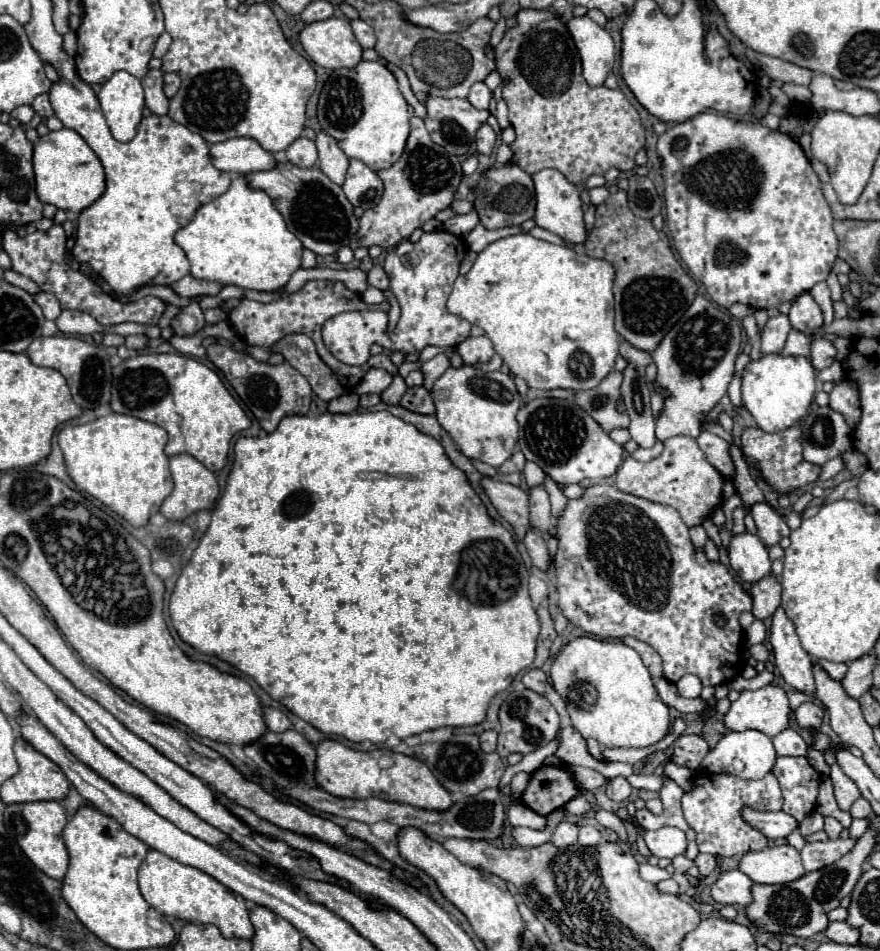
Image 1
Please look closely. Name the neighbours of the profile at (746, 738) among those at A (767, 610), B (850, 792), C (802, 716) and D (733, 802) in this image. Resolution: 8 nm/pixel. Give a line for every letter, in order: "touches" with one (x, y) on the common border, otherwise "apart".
A: apart
B: apart
C: apart
D: touches (734, 775)

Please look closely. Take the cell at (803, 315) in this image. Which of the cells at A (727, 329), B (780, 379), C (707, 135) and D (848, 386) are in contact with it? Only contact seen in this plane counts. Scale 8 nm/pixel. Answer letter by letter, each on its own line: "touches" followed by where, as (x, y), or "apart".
A: apart
B: apart
C: touches (800, 294)
D: apart

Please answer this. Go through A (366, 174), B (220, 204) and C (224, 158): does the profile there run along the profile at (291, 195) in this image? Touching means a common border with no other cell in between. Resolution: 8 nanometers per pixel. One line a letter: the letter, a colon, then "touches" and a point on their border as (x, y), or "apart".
A: touches (346, 196)
B: touches (276, 209)
C: touches (263, 170)

